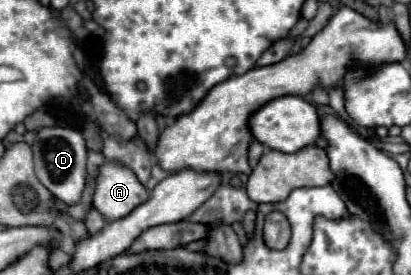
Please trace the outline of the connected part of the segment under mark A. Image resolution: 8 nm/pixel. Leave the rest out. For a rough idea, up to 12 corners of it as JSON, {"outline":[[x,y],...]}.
{"outline":[[128,166],[98,168],[94,206],[106,220],[124,218],[146,200]]}

